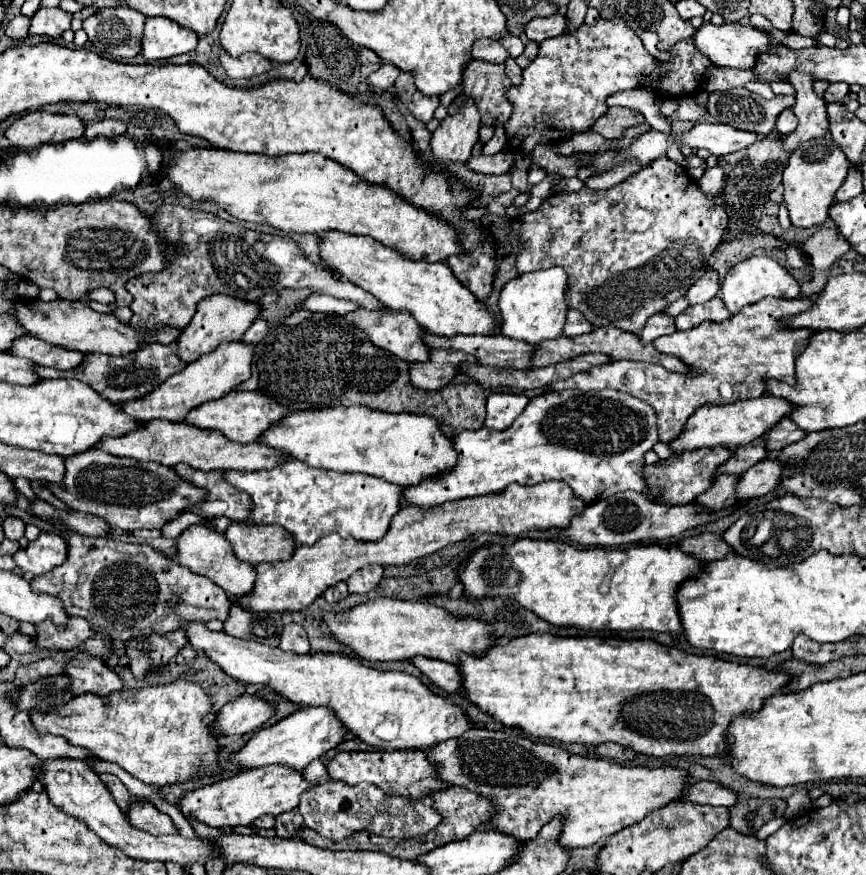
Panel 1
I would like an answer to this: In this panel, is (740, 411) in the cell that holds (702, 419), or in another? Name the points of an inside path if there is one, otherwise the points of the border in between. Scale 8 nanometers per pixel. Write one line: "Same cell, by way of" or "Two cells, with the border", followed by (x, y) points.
Same cell, by way of (707, 425)

